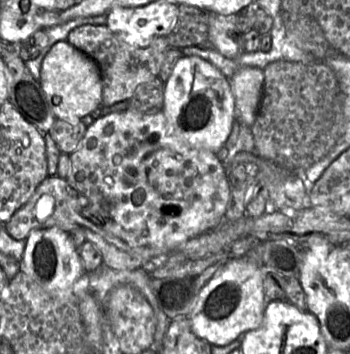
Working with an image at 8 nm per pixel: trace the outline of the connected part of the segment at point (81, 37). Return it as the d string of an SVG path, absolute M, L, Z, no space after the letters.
M84 25L74 28L66 40L98 64L101 71L104 106L129 100L141 85L158 77L167 52L171 49L166 37L154 39L146 48L130 46L105 25Z

